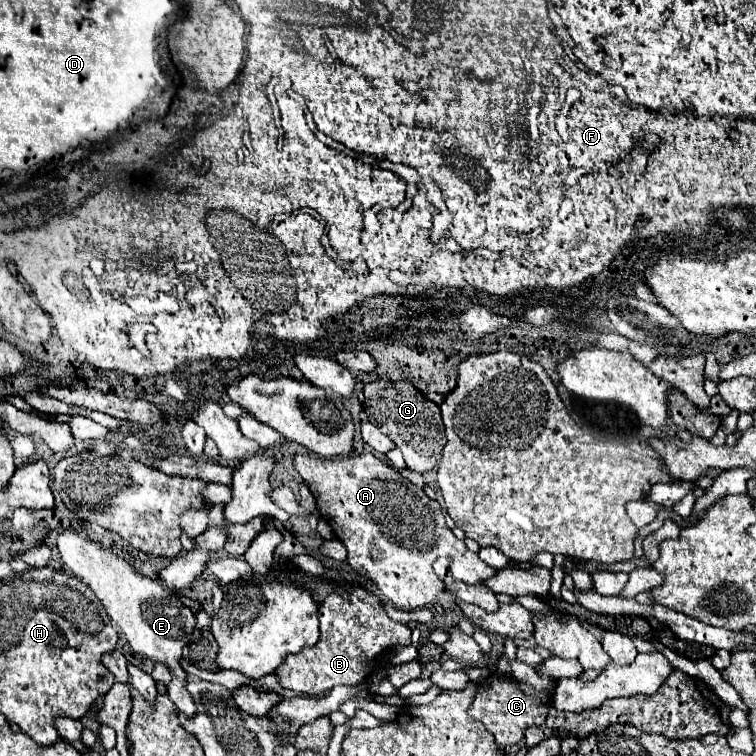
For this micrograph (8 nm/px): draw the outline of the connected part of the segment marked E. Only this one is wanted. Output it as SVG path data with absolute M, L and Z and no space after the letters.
M64 531L58 537L58 551L64 565L82 577L104 605L108 617L120 627L132 651L146 655L148 659L162 663L170 669L172 681L168 685L168 697L176 703L178 711L186 717L194 717L196 703L186 689L186 671L182 667L182 649L190 643L196 629L196 615L180 601L180 597L168 593L160 581L150 579L138 571L128 571L128 563L110 551L104 551L98 543L82 539L78 533Z

